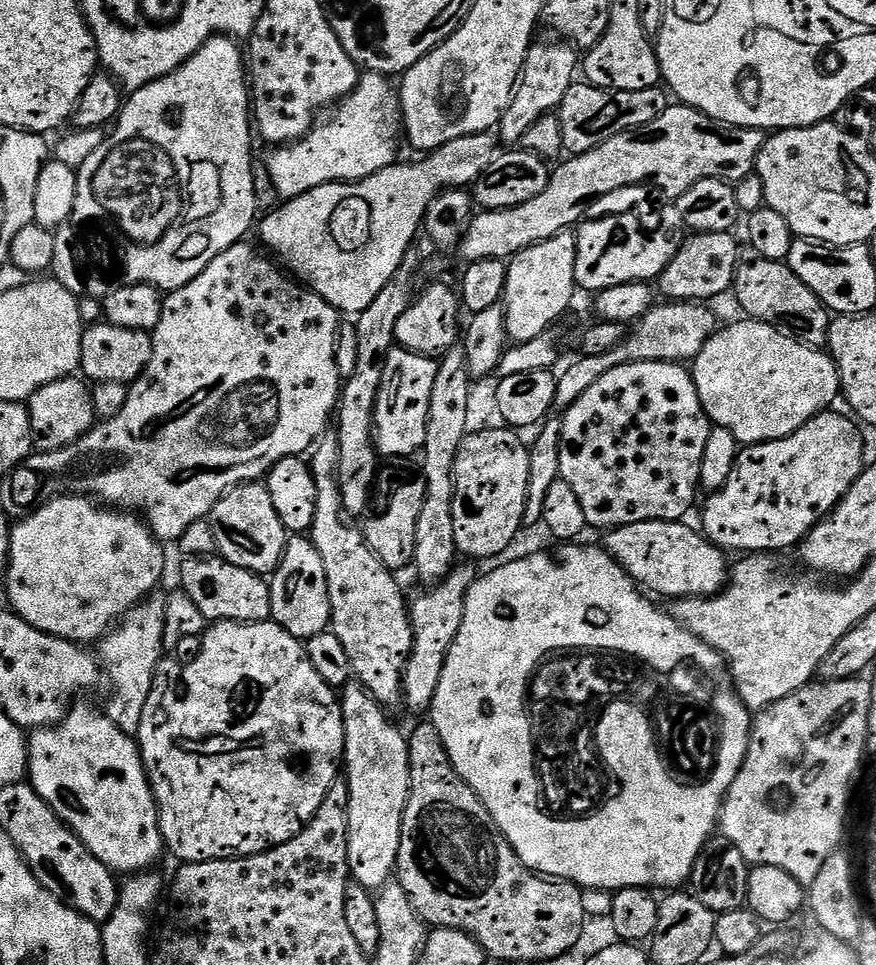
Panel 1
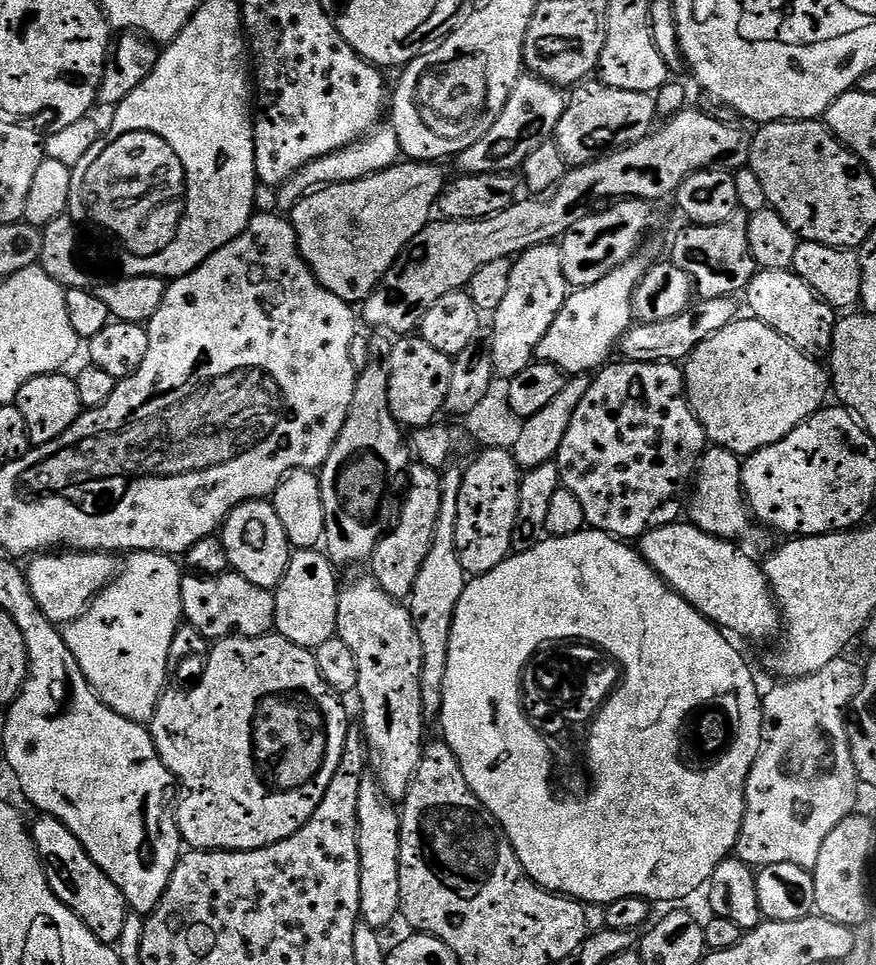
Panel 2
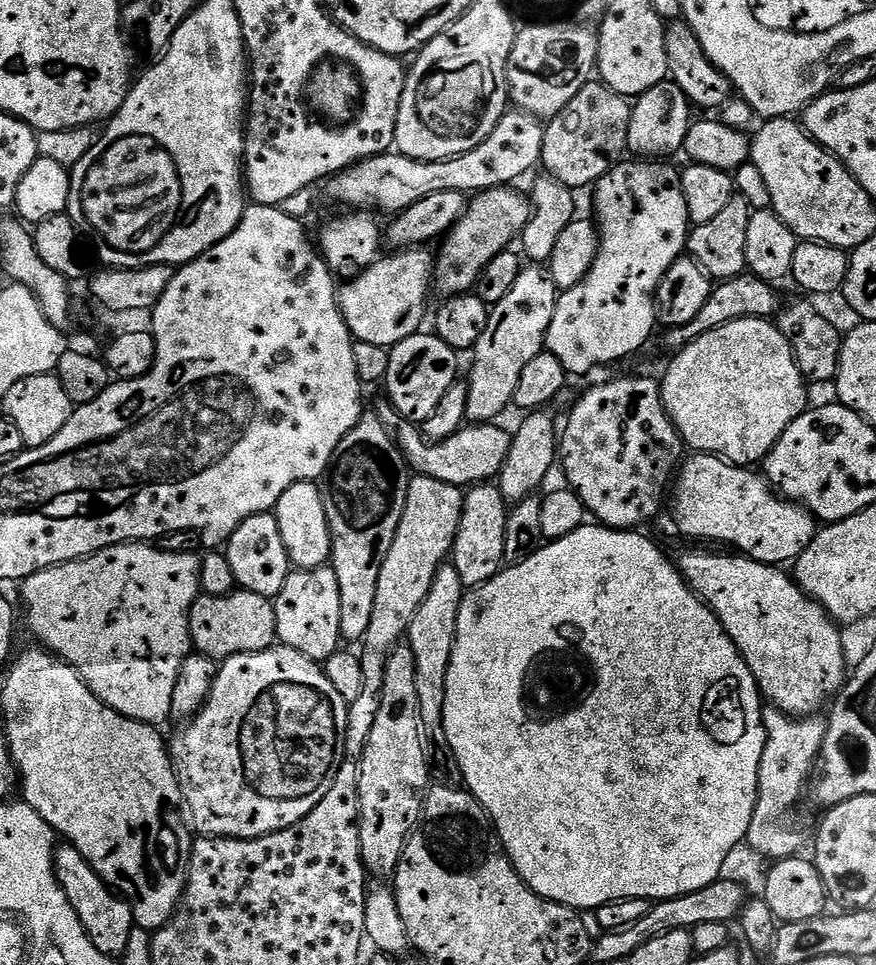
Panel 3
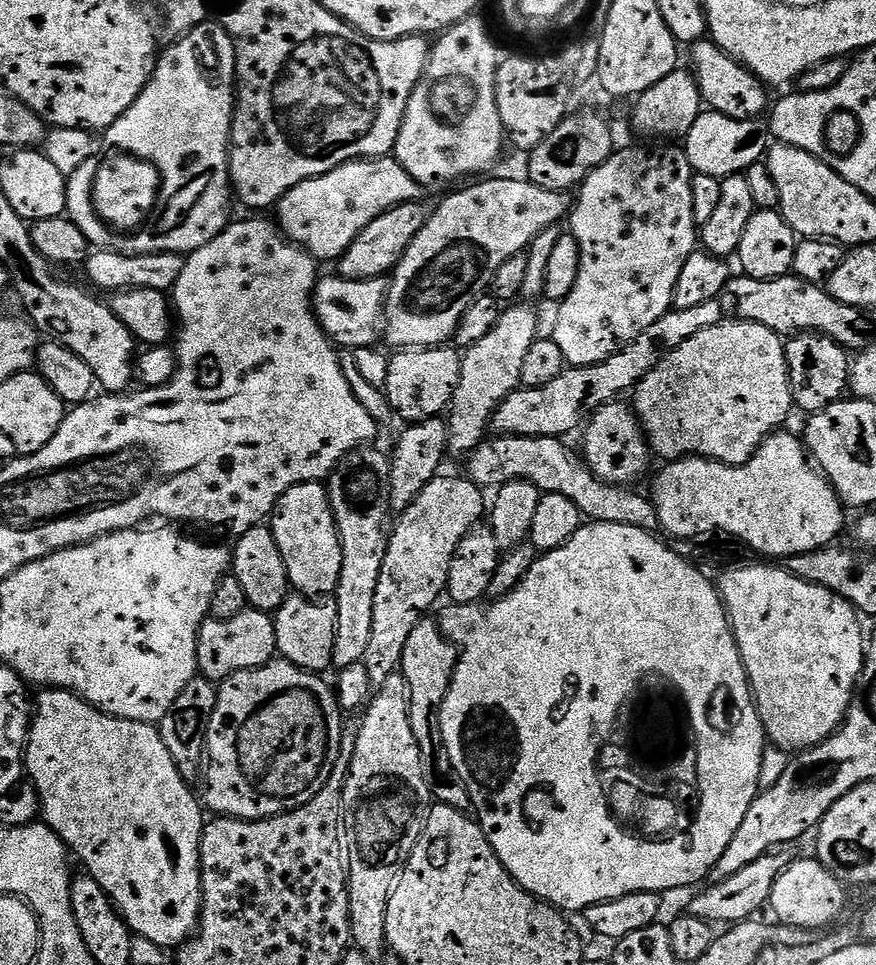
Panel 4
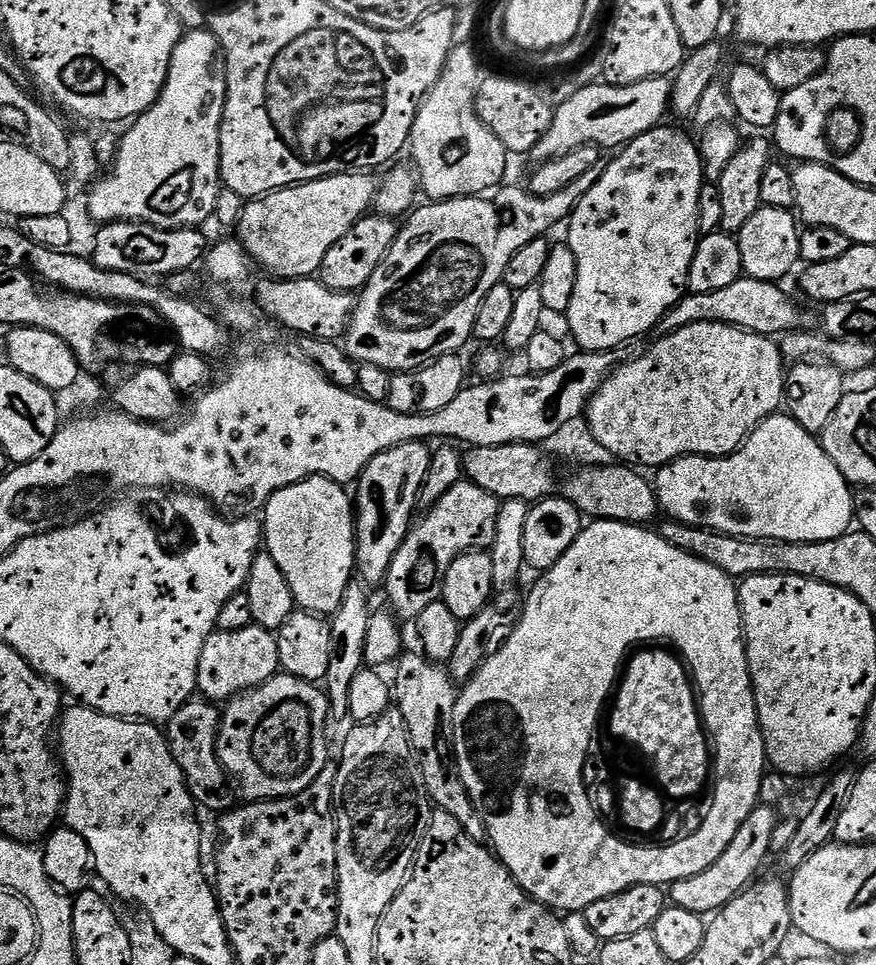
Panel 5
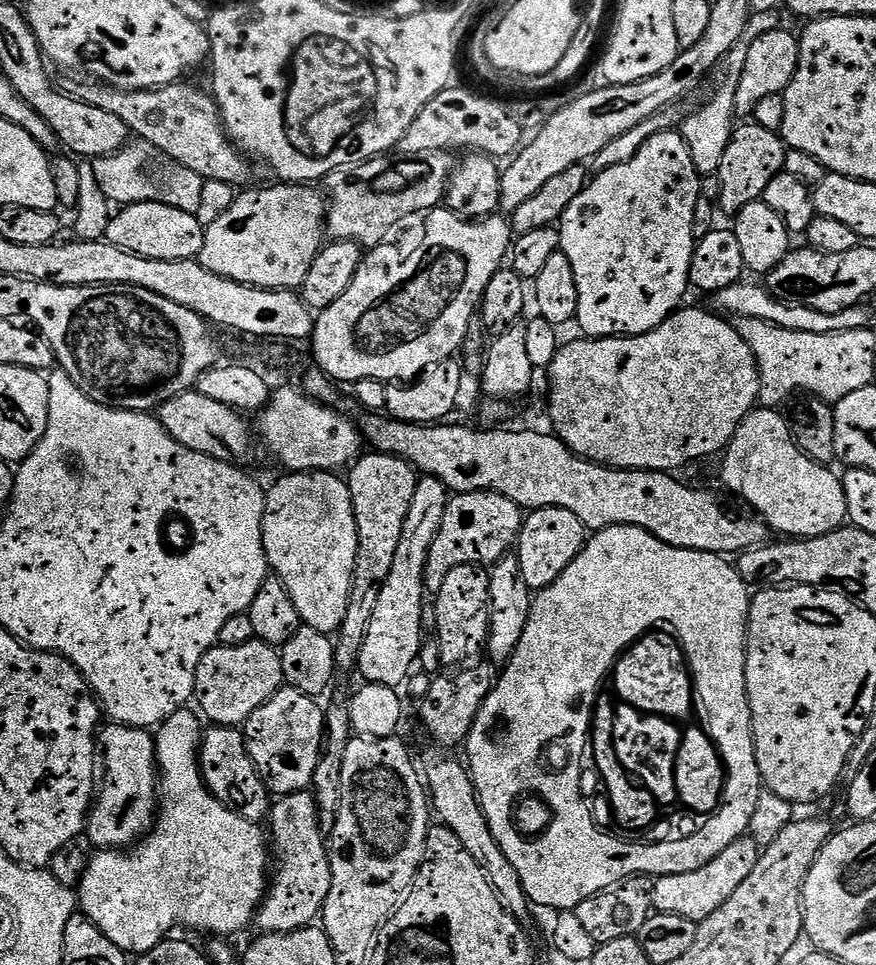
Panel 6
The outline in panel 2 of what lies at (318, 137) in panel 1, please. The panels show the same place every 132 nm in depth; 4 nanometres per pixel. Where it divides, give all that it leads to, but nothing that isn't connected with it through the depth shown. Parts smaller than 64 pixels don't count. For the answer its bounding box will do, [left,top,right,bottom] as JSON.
[279,123,401,210]

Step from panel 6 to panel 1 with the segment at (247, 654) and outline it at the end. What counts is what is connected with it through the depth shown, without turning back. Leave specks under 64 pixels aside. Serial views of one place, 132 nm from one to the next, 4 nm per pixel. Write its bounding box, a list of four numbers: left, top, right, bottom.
[179,558,272,624]

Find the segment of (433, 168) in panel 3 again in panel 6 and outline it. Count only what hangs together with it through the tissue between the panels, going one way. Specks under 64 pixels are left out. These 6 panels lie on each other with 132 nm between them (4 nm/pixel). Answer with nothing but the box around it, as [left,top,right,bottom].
[198,182,326,290]

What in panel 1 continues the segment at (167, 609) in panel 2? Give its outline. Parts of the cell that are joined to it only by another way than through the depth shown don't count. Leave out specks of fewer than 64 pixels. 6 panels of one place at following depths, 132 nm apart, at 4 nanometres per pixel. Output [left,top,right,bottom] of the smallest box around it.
[98,594,165,737]

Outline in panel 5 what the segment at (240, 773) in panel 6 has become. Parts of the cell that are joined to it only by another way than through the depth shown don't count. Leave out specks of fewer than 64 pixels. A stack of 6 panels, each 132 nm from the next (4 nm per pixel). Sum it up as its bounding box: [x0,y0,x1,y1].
[166,698,238,814]

